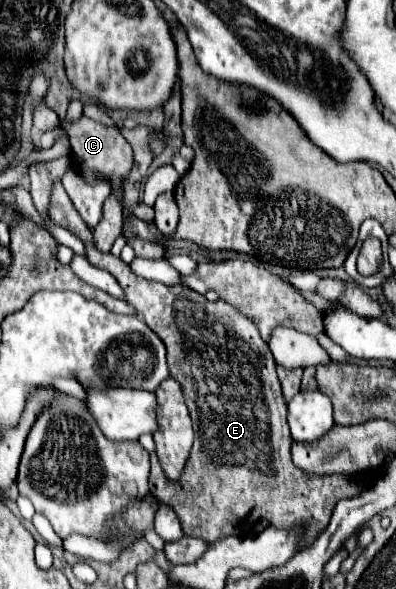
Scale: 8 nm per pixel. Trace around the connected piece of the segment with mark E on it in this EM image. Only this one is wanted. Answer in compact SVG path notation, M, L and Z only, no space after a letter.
M57 181L51 191L49 215L55 225L69 229L85 243L87 259L93 265L107 269L111 275L115 275L115 279L125 291L127 301L135 307L137 315L149 325L149 329L153 329L161 337L161 341L167 347L169 373L181 385L183 399L193 419L195 443L179 483L167 480L157 454L150 453L150 479L154 483L156 497L161 503L171 505L177 511L179 519L203 519L203 529L215 529L215 531L203 531L203 535L213 535L213 541L227 537L229 527L247 527L253 519L269 519L273 527L287 529L287 531L291 531L295 525L305 525L307 547L311 547L315 543L315 537L319 537L319 533L323 533L325 525L329 523L335 503L339 499L357 497L365 489L365 483L363 483L363 475L357 475L357 479L355 475L315 477L295 467L289 453L291 435L285 421L285 401L275 373L275 359L269 351L269 345L261 339L257 327L221 299L217 303L209 303L201 293L195 293L185 285L167 287L157 281L147 281L135 275L131 267L125 261L121 261L121 257L115 257L111 253L99 253L99 249L95 249L91 229L85 223L81 223L81 217L75 211L61 181Z

